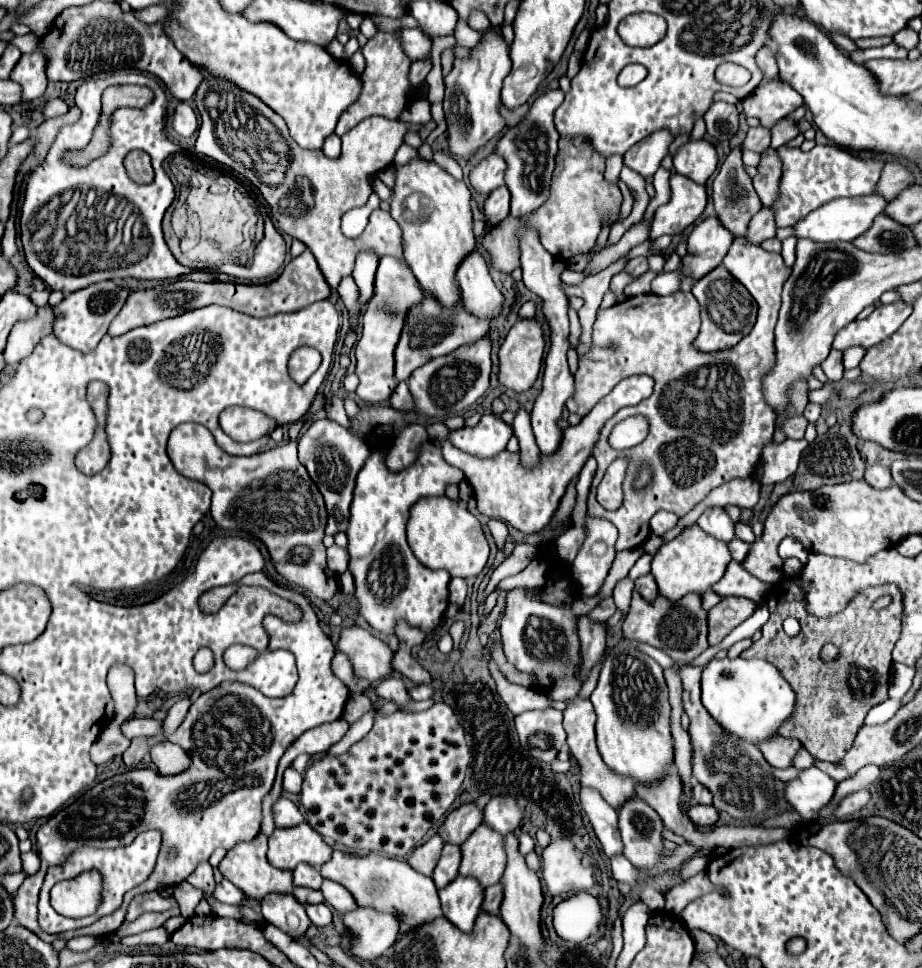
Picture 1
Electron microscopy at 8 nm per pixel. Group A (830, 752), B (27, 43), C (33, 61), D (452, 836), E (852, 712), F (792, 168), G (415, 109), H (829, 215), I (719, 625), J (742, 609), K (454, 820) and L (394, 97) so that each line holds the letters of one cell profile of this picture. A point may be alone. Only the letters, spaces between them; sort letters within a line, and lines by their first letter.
A E
B
C
D K
F
G
H
I J
L

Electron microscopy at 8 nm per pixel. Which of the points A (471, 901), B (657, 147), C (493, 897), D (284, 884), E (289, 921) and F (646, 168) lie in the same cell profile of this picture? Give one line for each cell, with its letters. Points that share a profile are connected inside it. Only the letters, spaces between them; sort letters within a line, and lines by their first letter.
A
B F
C
D
E

